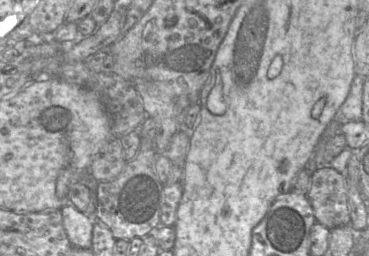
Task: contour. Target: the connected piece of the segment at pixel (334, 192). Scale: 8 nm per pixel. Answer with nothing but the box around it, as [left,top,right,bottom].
[308,165,350,230]

